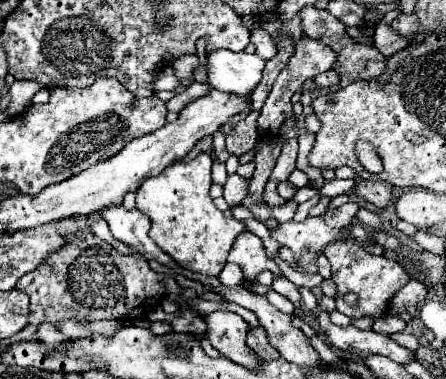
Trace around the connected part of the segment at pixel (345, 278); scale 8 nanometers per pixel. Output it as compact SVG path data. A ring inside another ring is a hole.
M351 237L329 243L323 249L323 253L325 253L325 257L331 263L331 269L333 269L331 279L337 285L337 297L335 297L337 311L343 313L343 315L347 315L347 317L383 315L387 311L387 305L389 305L389 299L393 297L393 293L399 291L409 281L409 275L403 271L403 267L397 261L365 253L365 249L361 247L361 243L355 241L355 239L351 239ZM349 291L355 291L359 295L359 307L349 307L343 301L343 295L349 293Z

